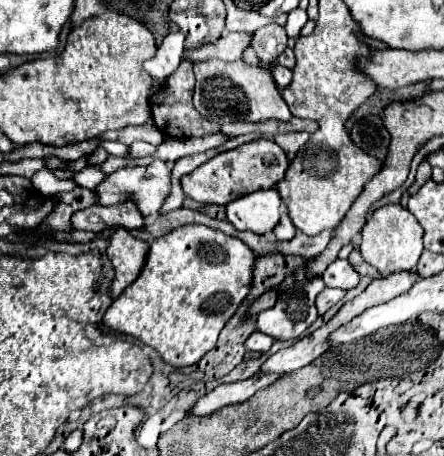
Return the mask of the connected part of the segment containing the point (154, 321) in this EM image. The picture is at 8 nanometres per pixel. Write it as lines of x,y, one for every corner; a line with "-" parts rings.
185,224
157,238
149,246
149,254
139,278
131,286
127,286
119,298
113,300
103,316
103,322
117,332
135,336
143,344
155,348
163,356
163,360
175,368
197,364
211,348
215,348
225,322
235,314
243,298
249,294
253,264
253,250
239,238
227,236
221,230
213,230
207,226

